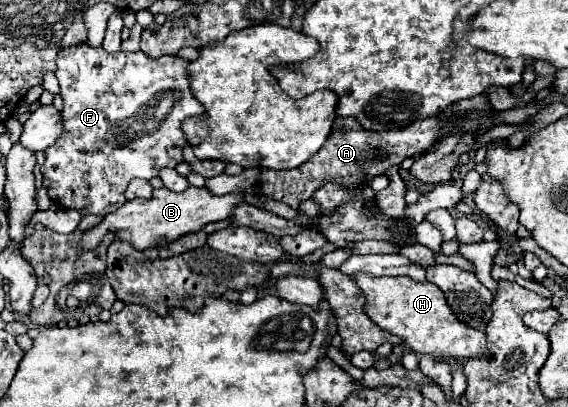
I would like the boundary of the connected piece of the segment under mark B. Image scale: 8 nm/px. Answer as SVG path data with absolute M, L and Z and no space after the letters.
M188 186L184 192L172 192L165 187L154 189L153 197L150 200L142 200L142 198L128 200L118 210L106 214L98 226L86 230L82 236L82 248L86 248L86 250L98 248L102 238L108 234L108 230L114 230L116 238L132 244L136 250L154 248L160 242L170 244L184 234L202 230L210 222L226 220L232 214L234 206L238 202L242 202L242 196L244 196L242 192L216 196L216 194L210 194L206 188L196 188L196 186Z

